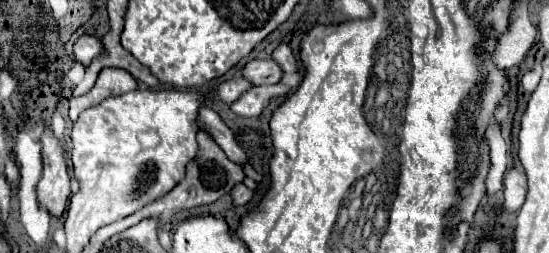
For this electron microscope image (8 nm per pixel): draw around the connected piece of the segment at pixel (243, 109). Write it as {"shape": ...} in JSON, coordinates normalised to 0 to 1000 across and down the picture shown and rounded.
{"shape":[[[503,332],[503,340],[459,340],[452,364],[444,364],[444,379],[437,379],[437,395],[419,411],[419,435],[441,466],[459,466],[459,458],[474,458],[477,443],[477,411],[488,387],[499,379],[517,379],[525,364],[525,340],[517,332]]]}

